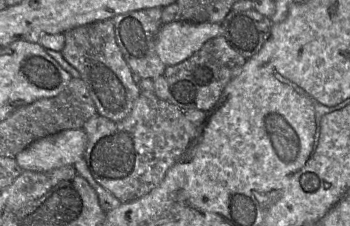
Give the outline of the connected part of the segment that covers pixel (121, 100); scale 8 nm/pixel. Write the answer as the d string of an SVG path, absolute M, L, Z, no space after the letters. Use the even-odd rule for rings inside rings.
M111 19L72 28L64 33L64 37L64 48L60 53L80 73L88 87L96 113L113 121L124 119L139 97L140 89L134 83L132 70L116 43Z

